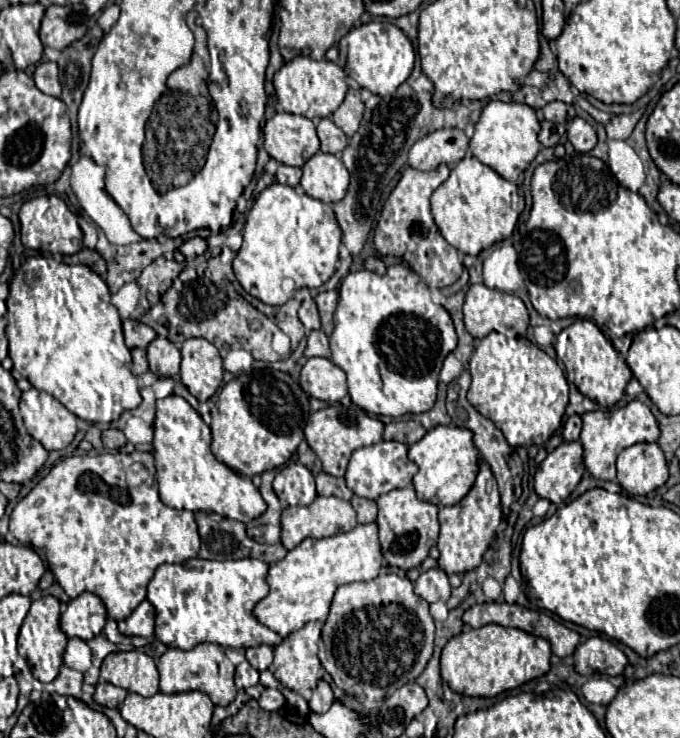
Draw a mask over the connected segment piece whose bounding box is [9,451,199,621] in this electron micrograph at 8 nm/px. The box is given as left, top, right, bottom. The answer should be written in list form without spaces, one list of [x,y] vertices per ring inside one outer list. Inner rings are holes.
[[[115,453],[115,455],[83,455],[61,459],[47,477],[43,477],[11,511],[9,531],[19,543],[41,547],[55,581],[73,599],[85,591],[101,597],[107,613],[115,621],[123,621],[145,599],[147,583],[155,569],[163,563],[183,563],[199,553],[199,533],[191,511],[169,509],[157,493],[155,467],[151,453]],[[131,463],[143,463],[149,477],[139,487],[129,487],[125,473]]]

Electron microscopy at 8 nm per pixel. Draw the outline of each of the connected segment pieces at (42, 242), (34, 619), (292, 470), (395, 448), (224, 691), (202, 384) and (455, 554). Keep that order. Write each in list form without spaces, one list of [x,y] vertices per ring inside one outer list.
[[[57,195],[35,197],[23,203],[19,219],[21,219],[21,241],[27,249],[35,249],[41,253],[61,253],[61,255],[73,255],[83,249],[83,231],[77,223],[77,217],[67,209],[65,201]]]
[[[41,595],[31,603],[31,609],[21,625],[17,643],[19,643],[17,647],[19,655],[29,659],[31,671],[41,683],[49,683],[57,677],[59,667],[63,665],[63,651],[67,645],[67,635],[59,629],[59,599],[51,595]]]
[[[291,463],[283,467],[273,481],[273,491],[277,493],[279,501],[287,505],[311,505],[317,497],[315,479],[311,471],[301,463]]]
[[[381,441],[377,445],[361,447],[351,455],[349,467],[345,473],[345,481],[347,481],[347,487],[355,495],[375,501],[383,493],[409,487],[415,473],[417,473],[417,465],[407,459],[407,445],[403,445],[399,441]]]
[[[201,643],[195,649],[181,651],[181,649],[167,649],[159,661],[159,691],[161,693],[183,693],[183,691],[203,691],[211,697],[215,705],[227,707],[235,699],[235,665],[227,659],[225,651],[213,643]]]
[[[187,339],[181,347],[181,381],[191,395],[207,401],[223,381],[223,363],[215,345],[207,339]]]
[[[479,459],[479,473],[475,479],[475,485],[471,487],[471,491],[457,503],[457,505],[449,505],[449,507],[441,507],[439,509],[439,523],[441,523],[441,535],[439,535],[439,565],[441,569],[449,575],[449,573],[467,573],[471,569],[475,569],[481,561],[483,561],[483,553],[487,551],[489,543],[495,537],[495,531],[501,523],[501,499],[499,499],[499,491],[497,491],[497,481],[495,475],[491,473],[491,467]]]

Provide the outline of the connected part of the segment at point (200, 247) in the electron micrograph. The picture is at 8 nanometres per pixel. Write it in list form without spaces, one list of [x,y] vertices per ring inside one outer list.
[[[201,237],[187,239],[187,241],[179,247],[179,251],[181,251],[187,259],[193,259],[193,257],[197,257],[197,255],[205,253],[205,249],[207,249],[207,241],[205,241],[205,239],[201,239]]]

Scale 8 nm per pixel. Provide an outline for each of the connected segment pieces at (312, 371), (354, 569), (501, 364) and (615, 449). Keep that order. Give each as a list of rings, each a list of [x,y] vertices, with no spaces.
[[[311,357],[301,369],[301,389],[325,403],[337,403],[347,395],[345,373],[325,357]]]
[[[375,523],[357,525],[347,533],[325,539],[303,539],[301,545],[291,549],[281,561],[269,565],[269,595],[255,605],[253,615],[259,623],[285,639],[309,621],[325,621],[337,587],[355,581],[371,581],[379,575],[381,565],[383,555]]]
[[[489,333],[477,340],[479,345],[469,361],[469,403],[501,429],[511,447],[543,447],[561,427],[569,403],[569,385],[563,369],[529,339],[507,339],[501,333]]]
[[[631,401],[629,405],[615,411],[591,411],[581,415],[581,445],[583,445],[583,463],[591,477],[603,481],[615,481],[615,459],[617,455],[635,443],[653,443],[659,439],[659,425],[651,409],[641,401]]]

